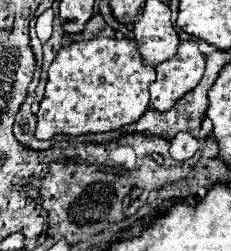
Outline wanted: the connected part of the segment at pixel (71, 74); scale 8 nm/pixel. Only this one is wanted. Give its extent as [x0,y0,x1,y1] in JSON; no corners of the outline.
[36,37,156,139]

